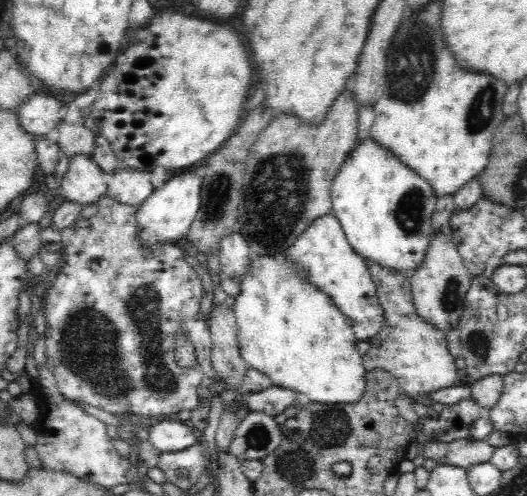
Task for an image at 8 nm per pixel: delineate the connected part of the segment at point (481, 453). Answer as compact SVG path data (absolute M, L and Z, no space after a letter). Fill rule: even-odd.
M460 438L449 443L445 455L446 464L460 466L467 470L472 465L488 462L496 448L496 446L489 446L484 440Z

